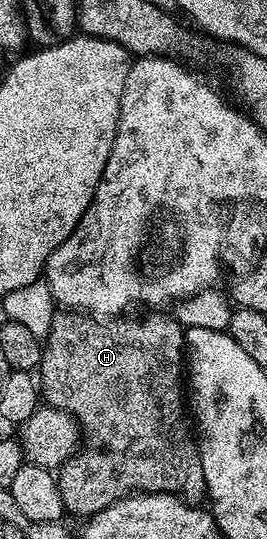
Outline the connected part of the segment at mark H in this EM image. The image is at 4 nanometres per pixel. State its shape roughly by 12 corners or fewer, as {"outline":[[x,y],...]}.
{"outline":[[168,313],[52,321],[38,386],[87,444],[69,516],[205,498]]}

